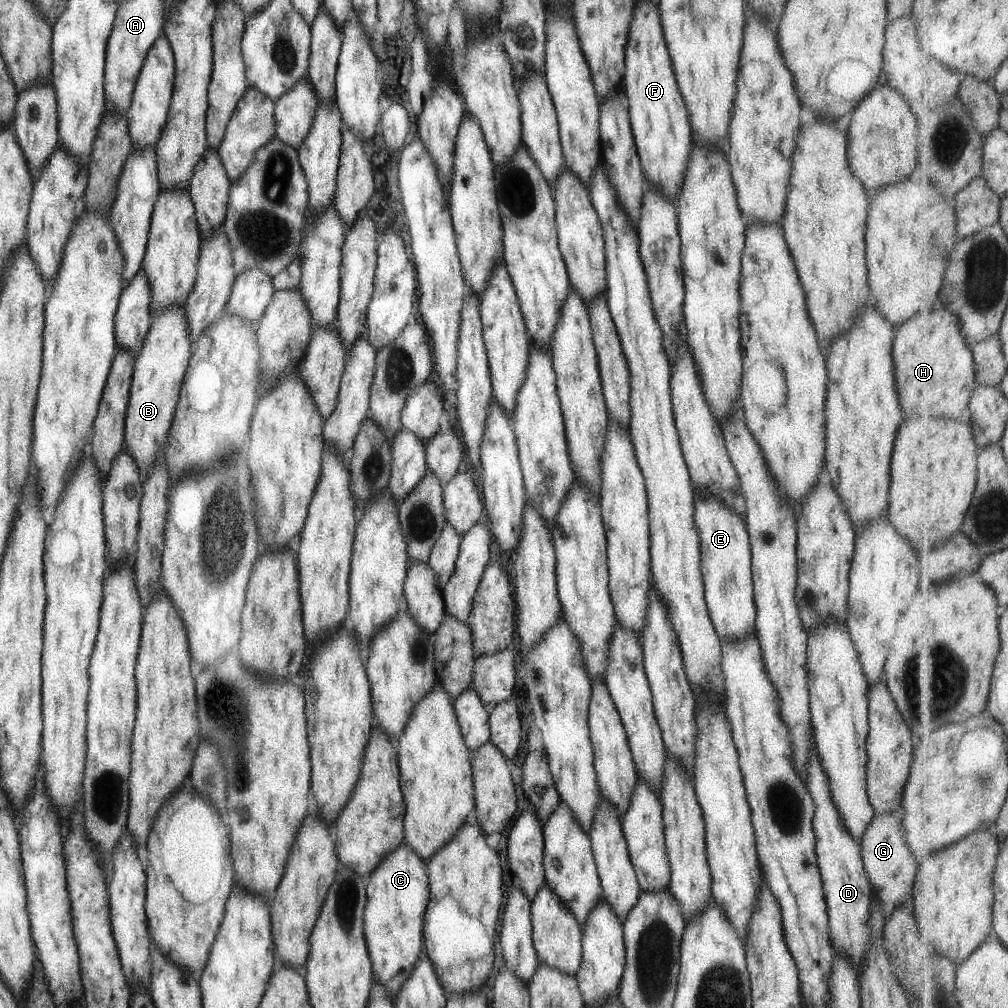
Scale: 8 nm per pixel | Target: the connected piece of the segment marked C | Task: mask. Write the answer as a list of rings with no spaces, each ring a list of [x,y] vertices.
[[[401,841],[368,876],[365,894],[363,938],[371,960],[372,980],[383,984],[389,998],[394,1000],[423,950],[423,914],[428,903],[426,862],[407,846],[407,842]]]

